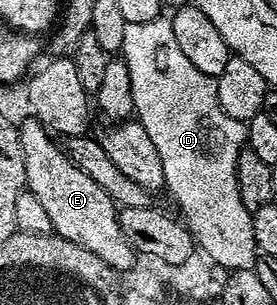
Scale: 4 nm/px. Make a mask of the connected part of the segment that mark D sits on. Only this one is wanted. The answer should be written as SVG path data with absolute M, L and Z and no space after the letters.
M159 16L148 20L144 24L136 24L135 22L126 23L120 54L121 57L126 59L126 63L128 64L128 76L132 76L132 100L134 101L136 121L142 125L144 132L148 132L148 137L152 140L152 144L156 144L156 152L160 152L160 164L164 164L165 189L167 191L170 190L171 196L178 201L178 206L182 209L183 214L181 214L181 217L184 219L186 225L190 227L190 233L194 236L197 248L208 252L213 257L216 267L224 268L226 272L251 269L254 265L254 259L260 253L254 239L254 233L252 232L252 220L254 216L252 211L244 204L244 200L240 200L240 192L236 184L236 160L240 151L246 146L246 123L232 120L232 116L228 116L224 112L224 108L220 108L217 81L208 77L204 72L200 72L200 68L194 67L188 61L188 56L184 56L184 51L180 49L180 44L176 44L176 32L172 32L172 24L169 17Z

